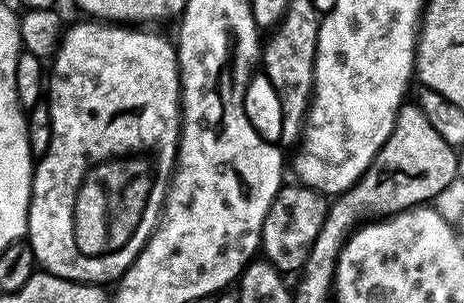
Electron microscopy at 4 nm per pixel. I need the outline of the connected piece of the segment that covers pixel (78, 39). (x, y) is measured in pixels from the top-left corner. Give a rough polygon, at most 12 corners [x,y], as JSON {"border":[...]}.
{"border":[[81,19],[51,58],[27,242],[130,272],[181,138],[172,40]]}

